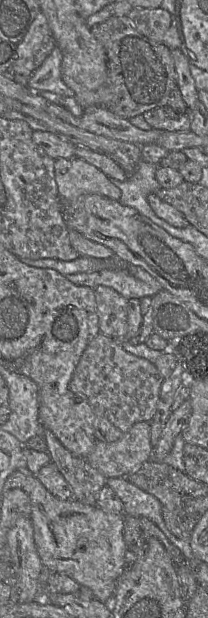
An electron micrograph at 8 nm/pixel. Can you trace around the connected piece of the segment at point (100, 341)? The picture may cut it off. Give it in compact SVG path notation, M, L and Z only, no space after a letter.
M99 333L82 353L69 389L91 406L95 414L96 441L114 442L135 423L152 420L164 380L153 363L126 352L119 340Z

